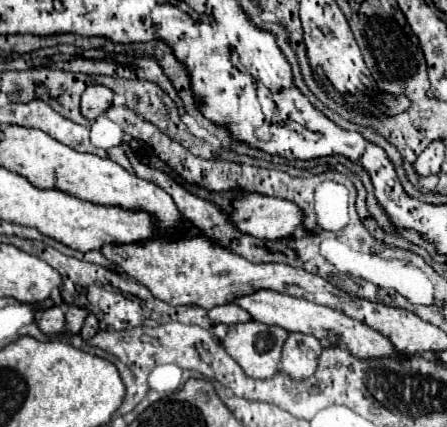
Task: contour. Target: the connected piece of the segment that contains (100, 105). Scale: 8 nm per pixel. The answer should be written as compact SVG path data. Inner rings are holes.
M93 84L89 86L81 96L81 114L87 120L95 120L99 114L103 114L113 102L113 92L105 86Z

